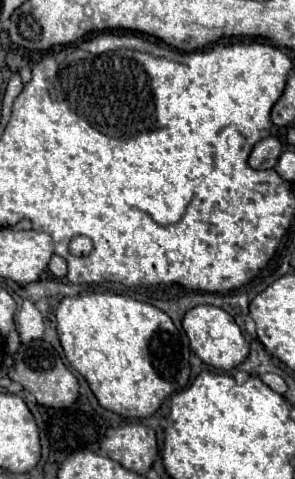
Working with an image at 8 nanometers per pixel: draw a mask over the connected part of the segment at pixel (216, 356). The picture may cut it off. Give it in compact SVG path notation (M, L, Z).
M196 306L186 312L182 320L182 328L190 340L192 352L204 362L220 370L232 370L238 364L242 364L248 358L250 346L244 336L240 326L234 322L234 318L224 312L222 308L216 306Z

